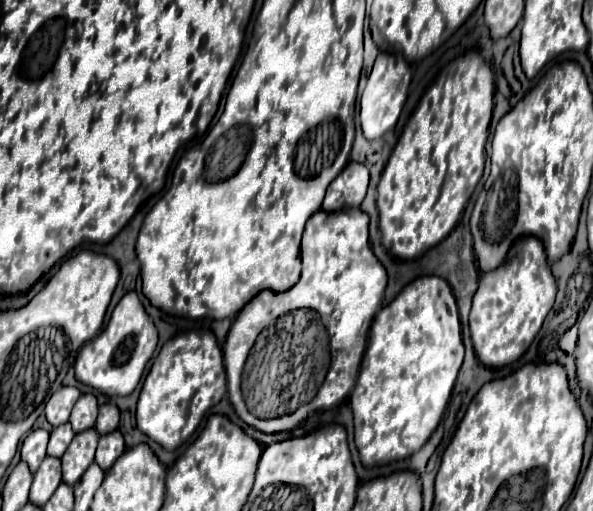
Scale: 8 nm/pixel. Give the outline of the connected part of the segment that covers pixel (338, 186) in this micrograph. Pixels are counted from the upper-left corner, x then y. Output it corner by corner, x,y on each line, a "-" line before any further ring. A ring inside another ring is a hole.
349,162
343,172
329,184
323,200
323,210
333,212
341,208
357,208
367,192
369,170
363,164

